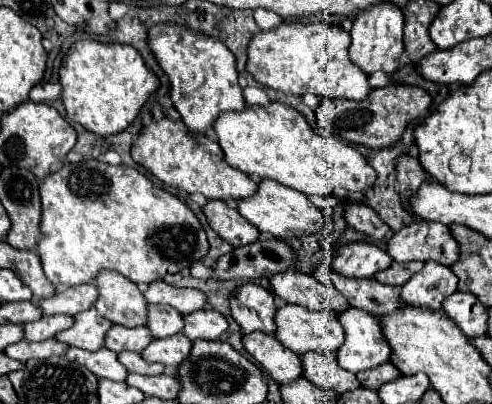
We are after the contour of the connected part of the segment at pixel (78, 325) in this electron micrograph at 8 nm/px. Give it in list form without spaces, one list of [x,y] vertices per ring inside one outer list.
[[[86,310],[82,314],[74,316],[74,326],[70,330],[64,330],[62,334],[56,334],[60,342],[66,342],[68,346],[84,348],[84,350],[100,350],[106,340],[106,332],[112,328],[112,324],[102,318],[96,310]]]

